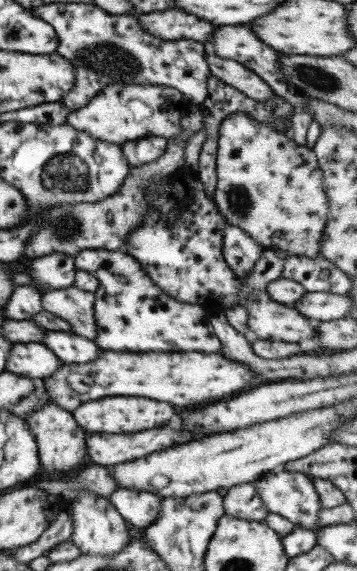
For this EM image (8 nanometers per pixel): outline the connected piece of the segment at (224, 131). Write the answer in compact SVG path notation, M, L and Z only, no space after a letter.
M235 113L221 123L215 164L218 180L214 201L226 224L238 225L254 237L264 250L280 250L291 256L309 258L319 255L322 233L328 221L328 196L317 157L310 148L296 144L292 138L279 134L246 113Z

